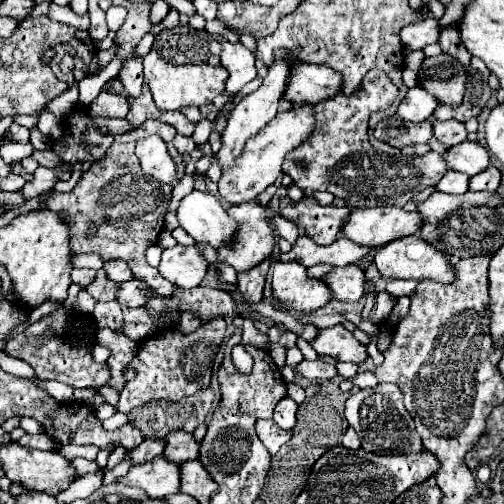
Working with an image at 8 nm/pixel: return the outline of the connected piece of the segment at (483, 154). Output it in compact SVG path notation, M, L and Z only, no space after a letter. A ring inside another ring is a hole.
M466 139L464 143L448 149L446 163L450 165L450 169L462 171L462 173L472 177L472 175L482 173L490 167L490 153L480 143Z

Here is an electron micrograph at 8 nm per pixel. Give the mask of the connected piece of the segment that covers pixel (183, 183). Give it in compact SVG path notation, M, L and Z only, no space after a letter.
M188 173L184 175L176 187L174 187L174 193L172 193L172 203L170 203L170 209L176 209L178 207L178 201L182 197L186 197L190 191L194 191L194 181L196 181L196 173Z

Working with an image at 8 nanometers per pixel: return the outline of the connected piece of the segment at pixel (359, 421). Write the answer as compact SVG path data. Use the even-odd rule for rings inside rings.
M378 383L372 389L362 389L348 397L346 419L350 427L358 433L362 449L376 455L398 455L398 453L418 453L422 451L420 435L414 429L414 421L402 403L402 393L392 383Z

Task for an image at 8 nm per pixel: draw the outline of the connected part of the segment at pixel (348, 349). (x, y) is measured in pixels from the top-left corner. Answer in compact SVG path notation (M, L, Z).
M334 325L330 329L322 329L318 337L312 341L312 347L318 355L330 355L340 361L352 361L356 365L364 363L368 357L366 345L362 345L352 331L346 331L342 325Z

